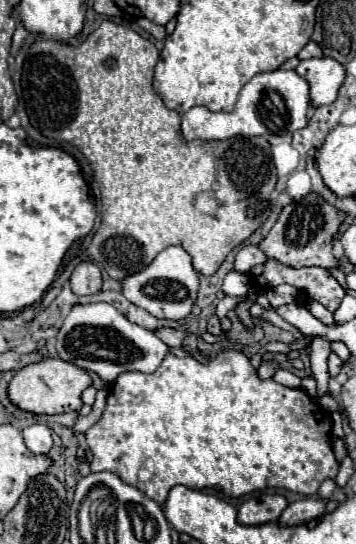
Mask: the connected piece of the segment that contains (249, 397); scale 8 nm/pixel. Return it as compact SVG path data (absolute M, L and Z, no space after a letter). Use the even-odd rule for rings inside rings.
M239 351L219 353L209 363L199 363L191 355L179 357L179 355L169 353L169 355L165 355L165 359L159 365L159 369L155 373L151 373L151 375L137 373L137 371L121 373L117 377L113 389L109 391L107 405L105 405L105 411L103 411L101 419L85 433L85 437L87 437L87 445L89 445L91 453L93 453L91 471L113 471L125 483L137 487L139 491L145 491L145 495L149 499L157 501L159 505L165 503L169 489L175 487L175 485L185 485L189 489L213 489L213 491L229 495L229 497L241 497L241 495L247 495L247 493L253 493L253 491L261 491L267 485L269 487L285 487L285 489L297 491L301 495L315 495L317 489L319 489L319 485L325 479L335 479L337 471L339 471L339 463L335 461L333 449L329 445L329 439L331 439L331 419L329 419L329 413L319 403L311 401L307 397L307 393L301 391L301 389L287 389L287 387L279 385L273 379L267 379L267 381L259 379L257 373L255 373L255 367Z

